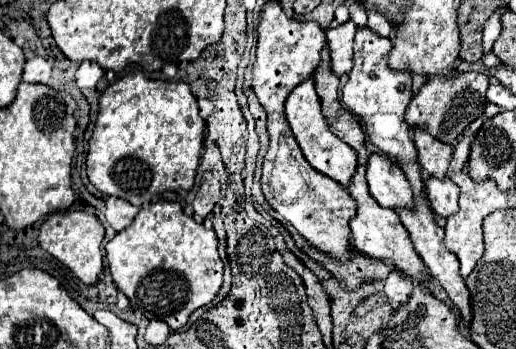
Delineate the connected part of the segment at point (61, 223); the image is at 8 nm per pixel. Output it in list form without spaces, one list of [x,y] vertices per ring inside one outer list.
[[[54,212],[46,218],[38,236],[40,248],[44,248],[58,262],[70,268],[84,284],[94,284],[102,272],[102,250],[100,250],[102,240],[104,240],[104,226],[94,214],[88,212]]]

